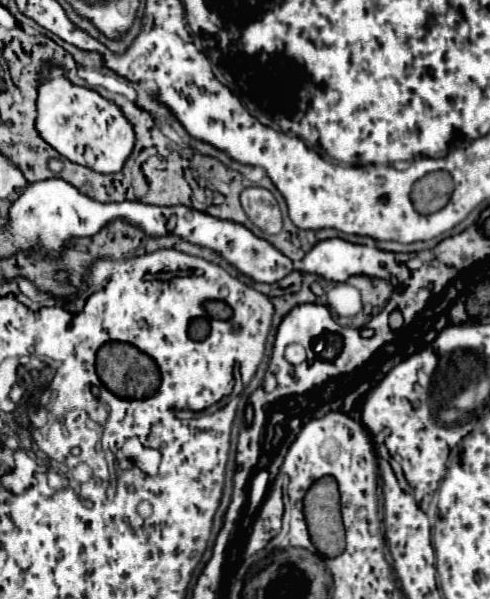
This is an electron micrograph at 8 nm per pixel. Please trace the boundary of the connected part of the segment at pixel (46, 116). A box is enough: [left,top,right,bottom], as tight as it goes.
[36,65,134,173]

